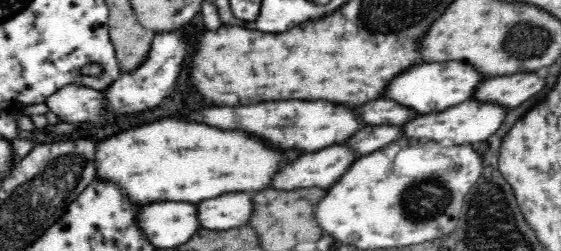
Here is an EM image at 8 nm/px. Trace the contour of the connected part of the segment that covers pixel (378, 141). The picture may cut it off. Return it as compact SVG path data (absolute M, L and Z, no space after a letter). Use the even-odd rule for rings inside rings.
M366 124L355 137L347 141L347 146L354 147L359 155L369 155L383 147L405 138L405 128L399 125L369 125Z

